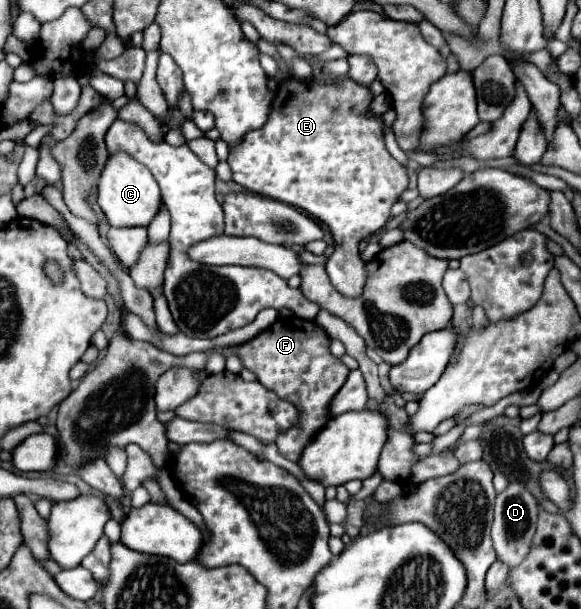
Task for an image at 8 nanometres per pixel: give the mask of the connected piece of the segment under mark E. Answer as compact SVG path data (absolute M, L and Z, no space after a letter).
M321 73L319 79L313 81L285 79L279 83L267 123L257 131L249 131L243 137L243 143L229 155L235 183L261 197L271 197L291 207L299 207L329 229L329 233L333 235L335 251L327 259L327 275L333 287L337 287L337 291L347 297L361 295L367 279L365 263L359 257L357 249L359 241L373 235L387 223L393 203L409 183L407 171L389 155L385 147L383 121L381 115L375 115L369 109L371 101L371 89L347 75L331 79L329 75Z

